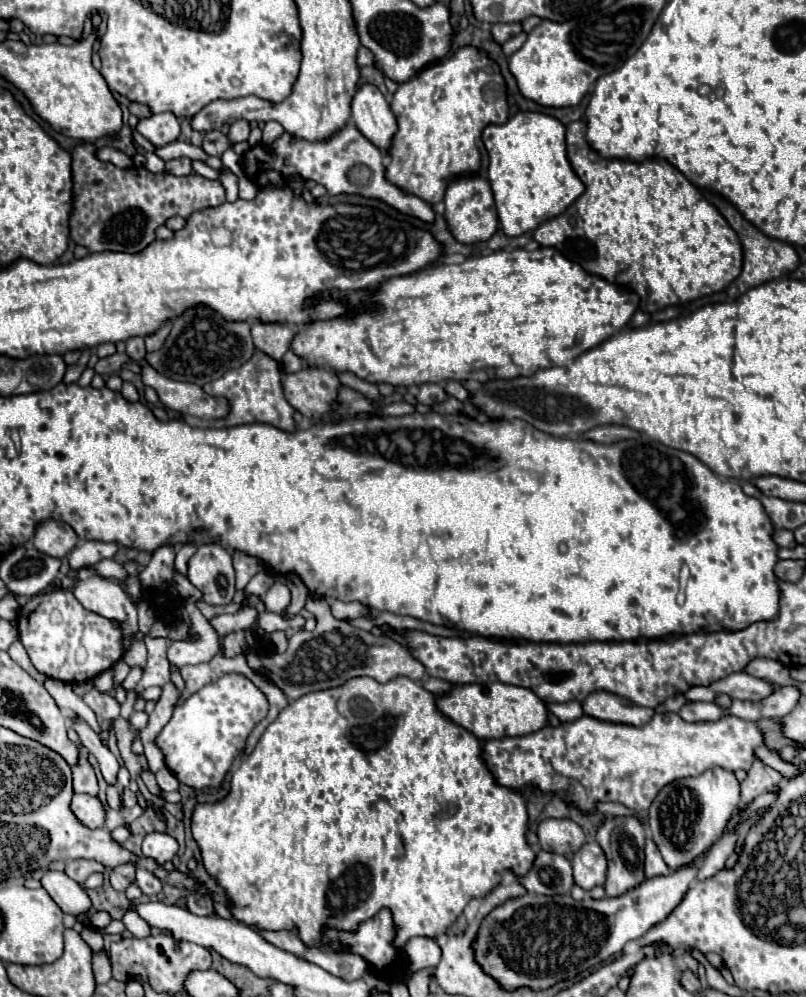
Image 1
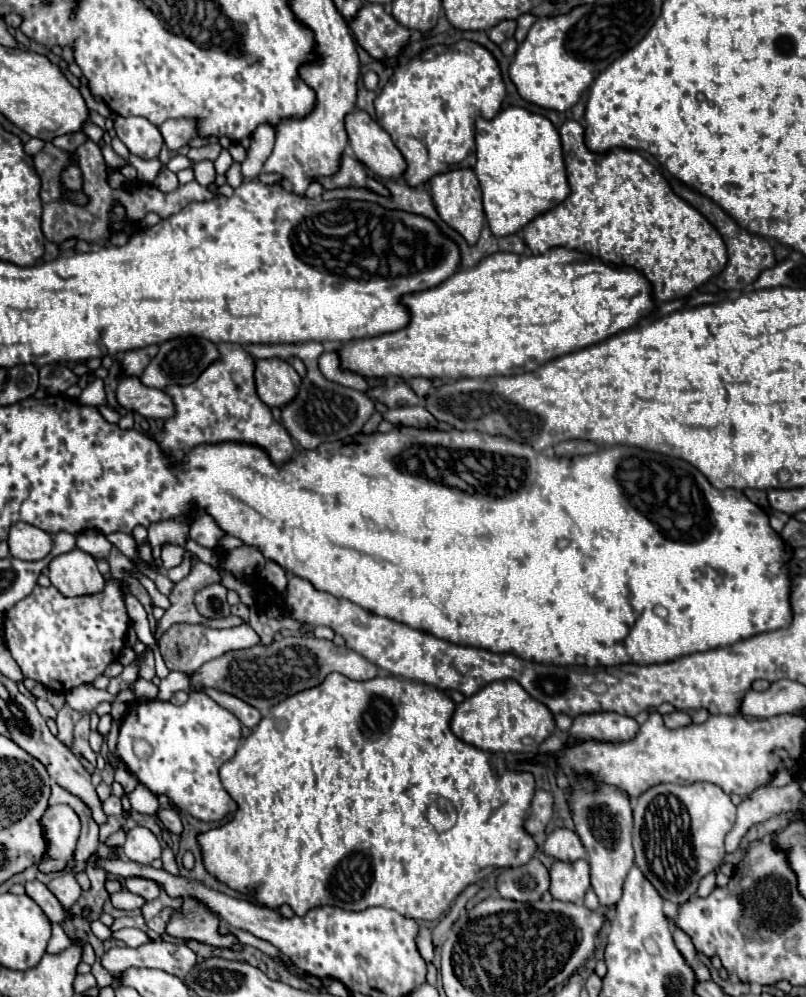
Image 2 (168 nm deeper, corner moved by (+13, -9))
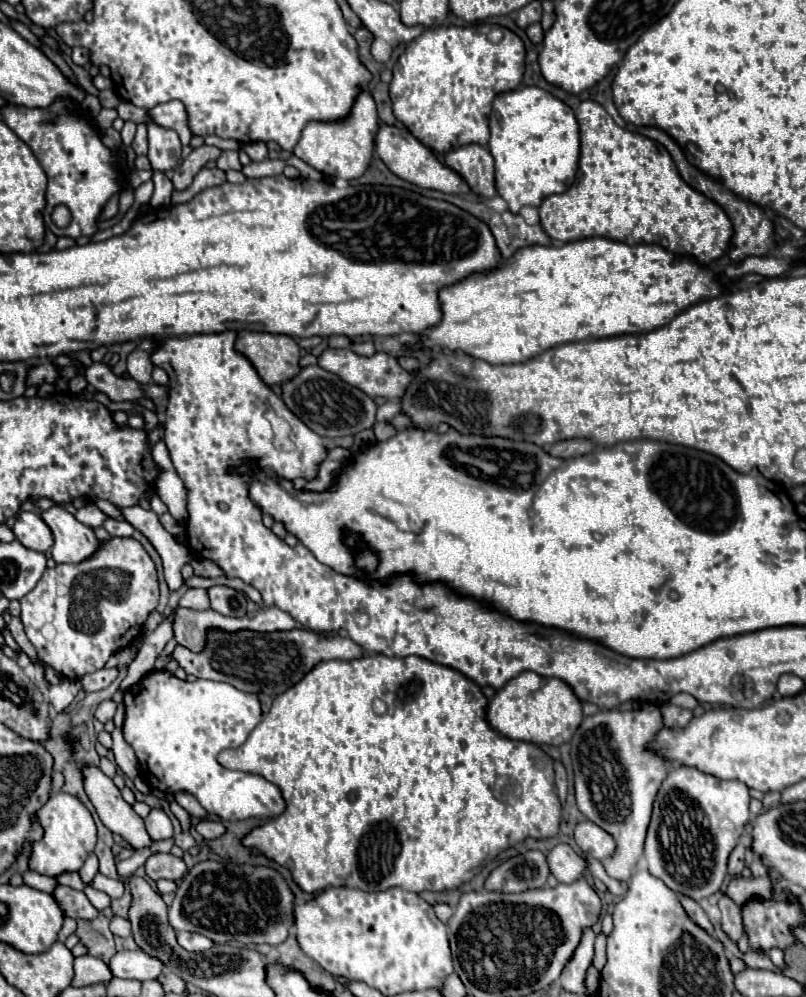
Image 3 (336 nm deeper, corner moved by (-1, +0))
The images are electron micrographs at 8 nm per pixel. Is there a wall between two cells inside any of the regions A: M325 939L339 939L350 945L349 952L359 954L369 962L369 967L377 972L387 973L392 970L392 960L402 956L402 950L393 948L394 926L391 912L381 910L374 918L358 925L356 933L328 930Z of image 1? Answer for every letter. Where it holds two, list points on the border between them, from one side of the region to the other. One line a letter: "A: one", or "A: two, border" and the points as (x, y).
A: one

